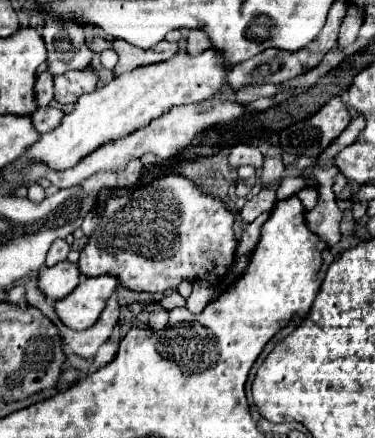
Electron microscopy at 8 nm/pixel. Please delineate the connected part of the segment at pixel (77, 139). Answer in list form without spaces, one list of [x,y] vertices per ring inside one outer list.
[[[211,47],[209,51],[197,55],[179,51],[169,61],[157,65],[141,65],[129,73],[117,75],[105,87],[99,87],[93,93],[85,93],[75,103],[75,109],[63,117],[61,125],[41,135],[41,139],[29,147],[21,161],[37,159],[53,169],[67,169],[77,165],[99,145],[145,127],[149,121],[163,115],[175,105],[211,99],[221,89],[231,71],[225,61],[219,61],[219,55],[215,51],[217,49]]]

